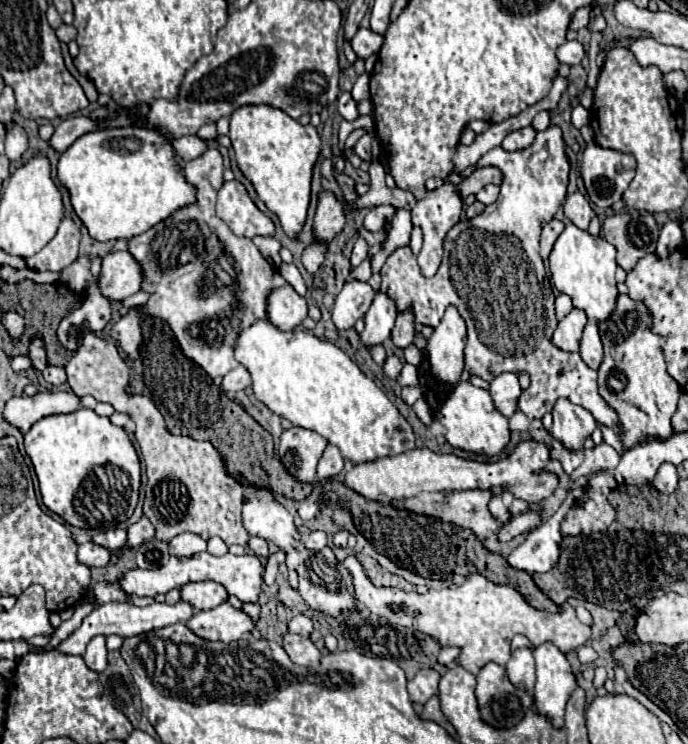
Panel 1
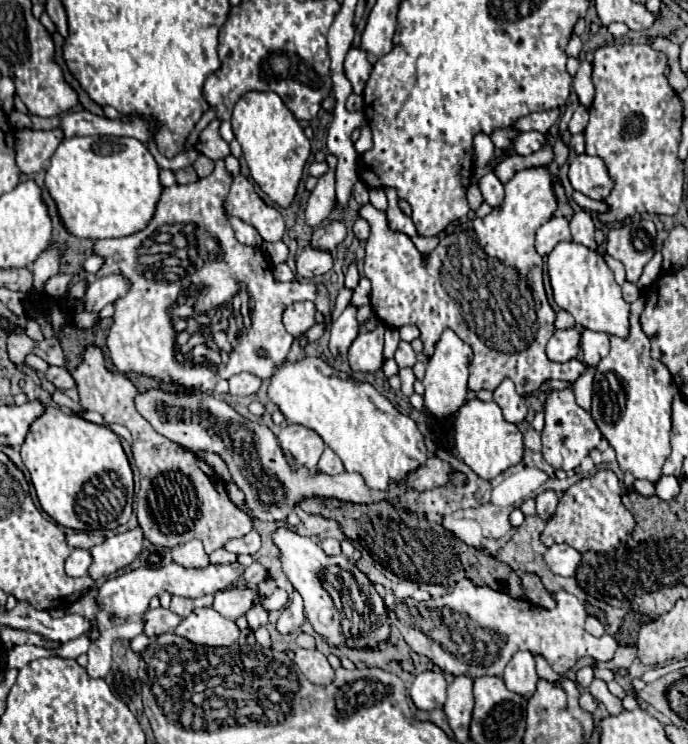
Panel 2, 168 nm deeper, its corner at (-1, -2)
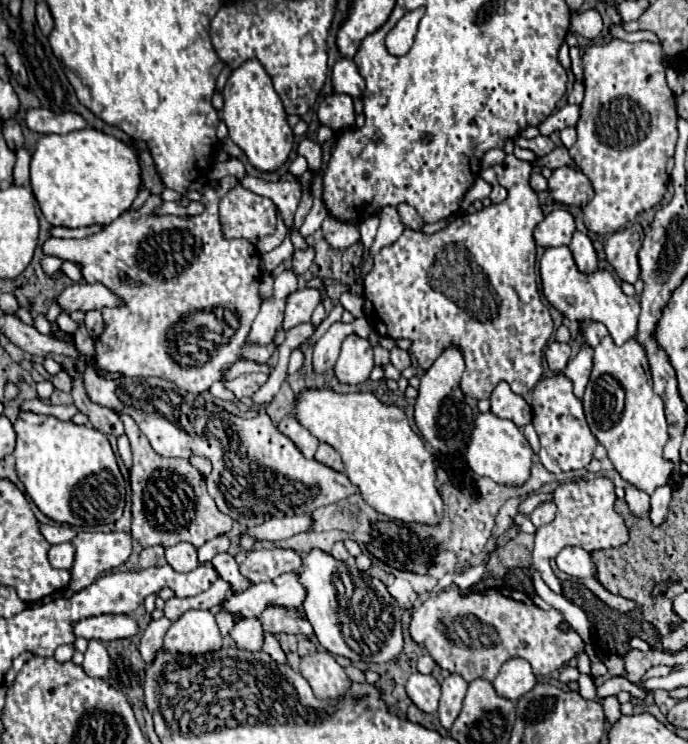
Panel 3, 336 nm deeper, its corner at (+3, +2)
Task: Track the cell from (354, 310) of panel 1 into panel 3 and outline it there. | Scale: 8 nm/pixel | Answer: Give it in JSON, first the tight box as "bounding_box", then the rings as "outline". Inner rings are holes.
{"bounding_box":[313,322,371,372],"outline":[[[343,322],[331,324],[331,328],[315,344],[315,350],[313,350],[315,372],[325,372],[325,370],[333,368],[337,362],[339,350],[341,350],[341,342],[351,334],[363,336],[367,332],[367,328],[371,328],[371,326],[369,324],[343,324]]]}

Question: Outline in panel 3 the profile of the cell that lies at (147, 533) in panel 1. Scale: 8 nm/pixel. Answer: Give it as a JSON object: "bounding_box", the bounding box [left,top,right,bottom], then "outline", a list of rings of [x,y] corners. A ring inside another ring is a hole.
{"bounding_box":[69,532,133,592],"outline":[[[79,532],[73,546],[75,564],[69,588],[79,592],[91,586],[105,570],[121,566],[133,552],[133,538],[129,532]]]}

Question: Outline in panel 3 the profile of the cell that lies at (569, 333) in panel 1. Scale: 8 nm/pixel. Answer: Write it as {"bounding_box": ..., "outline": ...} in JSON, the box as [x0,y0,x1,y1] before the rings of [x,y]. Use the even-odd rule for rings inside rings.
{"bounding_box":[545,340,571,372],"outline":[[[549,340],[547,350],[545,350],[545,358],[547,358],[549,368],[553,372],[561,372],[565,368],[569,356],[571,356],[571,346],[569,344],[557,342],[557,340]]]}

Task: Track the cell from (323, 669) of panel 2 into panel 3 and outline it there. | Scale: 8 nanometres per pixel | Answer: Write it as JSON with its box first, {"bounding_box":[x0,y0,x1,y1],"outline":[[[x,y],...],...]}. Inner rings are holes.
{"bounding_box":[301,652,351,698],"outline":[[[315,652],[301,658],[301,676],[311,684],[317,698],[343,696],[351,680],[329,652]]]}

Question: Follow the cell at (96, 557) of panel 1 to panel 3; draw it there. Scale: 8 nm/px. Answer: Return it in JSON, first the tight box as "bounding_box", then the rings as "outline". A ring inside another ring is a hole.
{"bounding_box":[49,542,75,570],"outline":[[[71,542],[65,544],[57,544],[49,550],[49,562],[53,568],[63,568],[63,570],[71,570],[73,562],[75,562],[75,548]]]}

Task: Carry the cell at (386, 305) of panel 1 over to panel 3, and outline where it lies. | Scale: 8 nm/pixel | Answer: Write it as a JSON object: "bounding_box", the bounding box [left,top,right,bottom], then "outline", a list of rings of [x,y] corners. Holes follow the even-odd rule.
{"bounding_box":[335,336,373,384],"outline":[[[347,336],[341,356],[335,364],[335,376],[345,384],[359,384],[369,378],[373,370],[373,348],[365,338]]]}

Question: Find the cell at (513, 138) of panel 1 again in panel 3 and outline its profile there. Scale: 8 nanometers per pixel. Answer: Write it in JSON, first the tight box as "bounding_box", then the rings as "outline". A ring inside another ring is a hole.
{"bounding_box":[515,136,555,156],"outline":[[[519,136],[519,138],[515,138],[515,144],[517,146],[521,146],[521,148],[527,148],[527,150],[531,150],[531,152],[535,152],[535,156],[545,156],[545,154],[549,154],[553,148],[555,148],[555,144],[551,142],[551,138],[549,136],[535,136],[535,138],[523,138],[523,136]]]}

